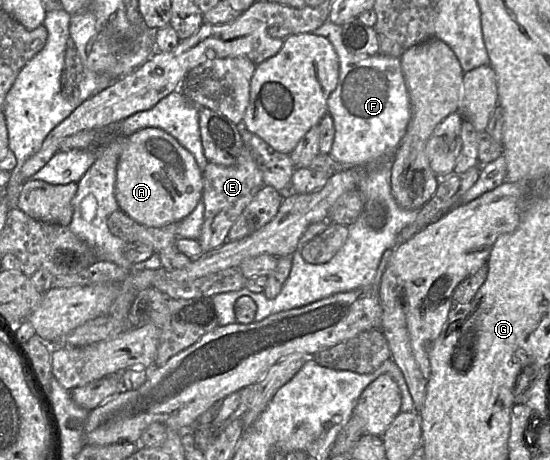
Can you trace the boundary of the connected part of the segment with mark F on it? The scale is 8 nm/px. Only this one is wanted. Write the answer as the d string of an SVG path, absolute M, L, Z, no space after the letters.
M329 19L312 33L326 37L339 58L338 84L327 101L328 113L332 116L335 127L330 155L346 168L369 166L357 188L364 199L364 208L357 220L347 226L349 235L343 247L327 263L307 263L299 249L292 255L289 276L274 299L246 288L212 296L219 326L237 323L234 306L243 296L250 297L256 304L253 322L259 322L269 315L299 308L336 293L371 286L375 282L383 254L387 250L394 250L398 234L418 216L419 210L404 209L398 205L391 187L389 160L395 155L412 114L400 57L383 54L370 57L354 55L343 43L342 27Z

